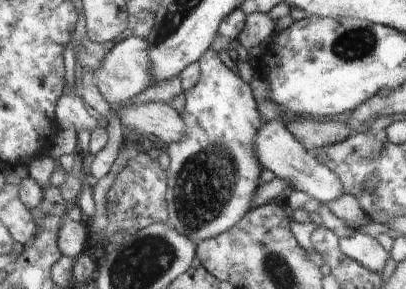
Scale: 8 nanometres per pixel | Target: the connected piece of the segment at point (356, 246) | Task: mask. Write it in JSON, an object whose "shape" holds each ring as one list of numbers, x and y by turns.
{"shape":[[355,229,353,235,338,238,341,251,350,258,354,258,359,265,367,266,373,273,382,273,390,254,379,242,370,235,363,235]]}

